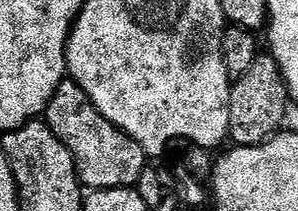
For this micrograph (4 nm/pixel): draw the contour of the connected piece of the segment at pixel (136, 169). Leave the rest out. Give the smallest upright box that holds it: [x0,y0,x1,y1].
[45,77,148,191]

